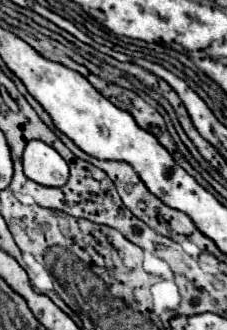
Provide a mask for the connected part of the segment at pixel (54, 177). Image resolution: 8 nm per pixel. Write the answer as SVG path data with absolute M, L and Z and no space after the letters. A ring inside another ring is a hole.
M29 141L23 153L25 175L45 187L63 187L69 179L69 165L65 159L43 141Z

